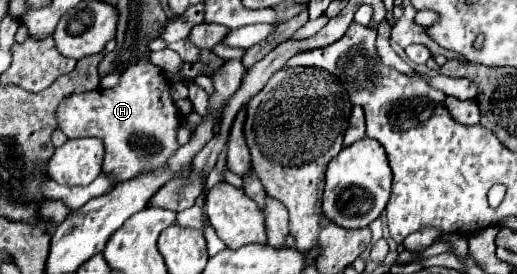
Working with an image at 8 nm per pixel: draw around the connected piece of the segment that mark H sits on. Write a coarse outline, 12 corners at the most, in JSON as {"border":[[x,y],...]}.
{"border":[[147,52],[55,110],[115,182],[165,164],[181,118]]}

